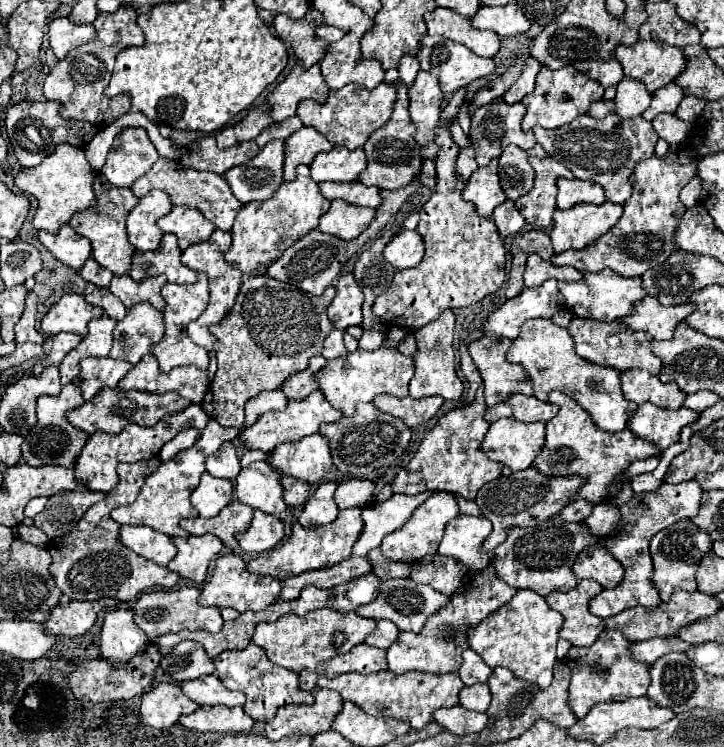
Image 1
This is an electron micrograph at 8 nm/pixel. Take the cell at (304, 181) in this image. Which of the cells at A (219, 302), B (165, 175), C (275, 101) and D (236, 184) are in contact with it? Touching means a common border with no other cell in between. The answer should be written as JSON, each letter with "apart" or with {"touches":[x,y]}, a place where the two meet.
{"A":{"touches":[229,261]},"B":{"touches":[235,217]},"C":"apart","D":{"touches":[265,199]}}

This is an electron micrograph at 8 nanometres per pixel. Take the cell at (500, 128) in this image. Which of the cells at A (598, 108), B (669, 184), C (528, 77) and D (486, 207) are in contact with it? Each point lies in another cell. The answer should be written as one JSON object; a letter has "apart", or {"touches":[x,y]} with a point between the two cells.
{"A":"apart","B":"apart","C":{"touches":[510,103]},"D":{"touches":[488,162]}}

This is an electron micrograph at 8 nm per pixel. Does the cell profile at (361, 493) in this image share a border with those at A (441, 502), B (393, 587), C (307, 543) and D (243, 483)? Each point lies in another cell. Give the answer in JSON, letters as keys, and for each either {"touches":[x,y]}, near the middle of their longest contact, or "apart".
{"A":"apart","B":"apart","C":{"touches":[351,507]},"D":"apart"}

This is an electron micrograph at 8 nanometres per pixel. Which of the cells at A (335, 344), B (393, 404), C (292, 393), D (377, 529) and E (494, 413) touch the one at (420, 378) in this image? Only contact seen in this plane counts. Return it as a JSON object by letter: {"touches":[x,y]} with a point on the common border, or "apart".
{"A":"apart","B":{"touches":[428,395]},"C":"apart","D":"apart","E":"apart"}

